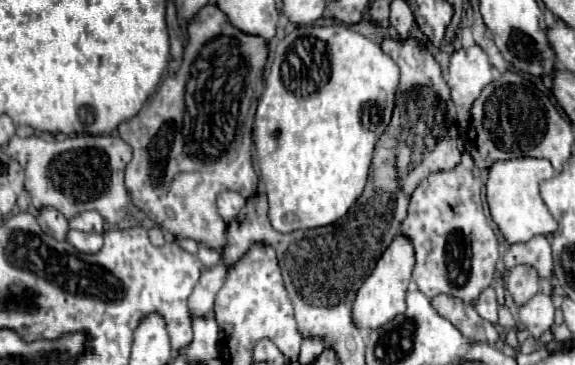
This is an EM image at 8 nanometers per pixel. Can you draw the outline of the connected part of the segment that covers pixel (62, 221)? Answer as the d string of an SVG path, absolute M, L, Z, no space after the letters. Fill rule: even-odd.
M45 208L39 212L37 216L43 232L49 232L49 236L53 236L55 240L65 240L67 238L67 232L69 232L69 220L57 212L57 210L51 210L51 208Z

